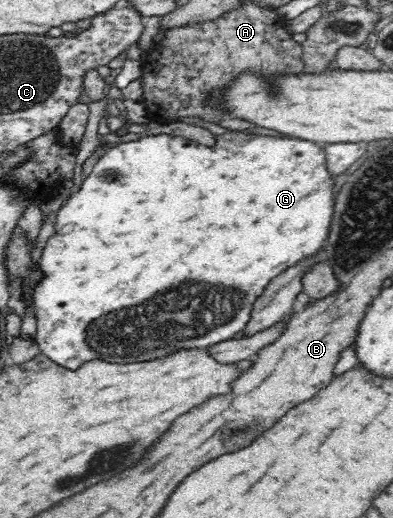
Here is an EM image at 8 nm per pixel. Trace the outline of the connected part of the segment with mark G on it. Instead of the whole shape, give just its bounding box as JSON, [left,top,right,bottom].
[32,132,336,370]

